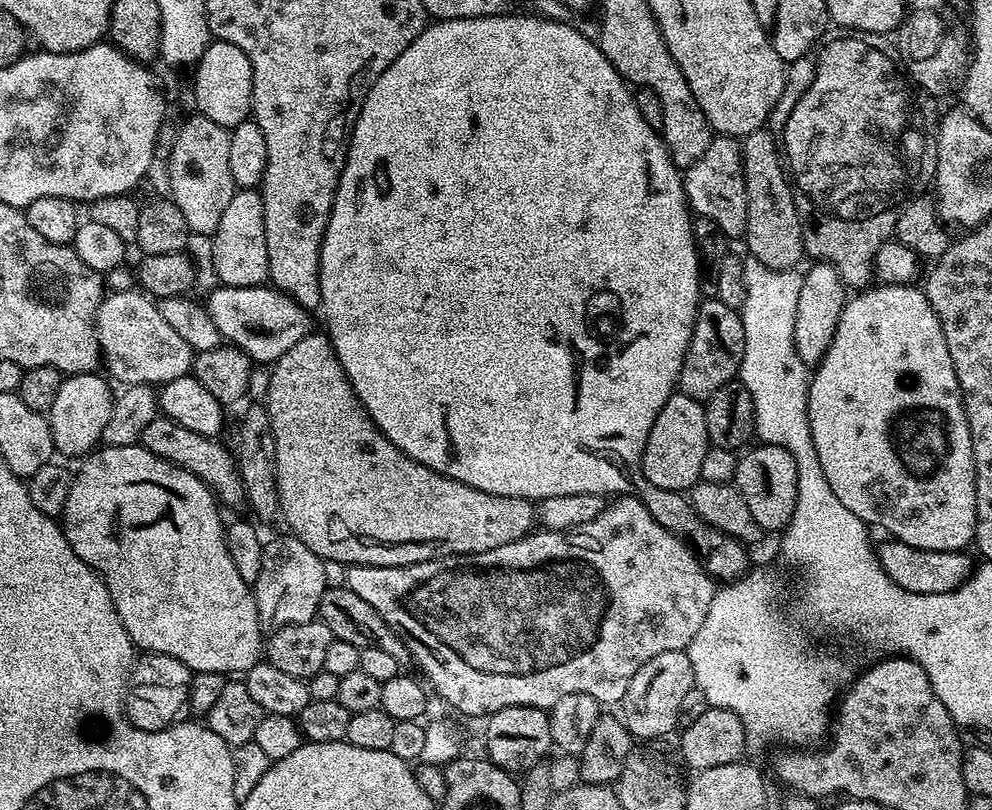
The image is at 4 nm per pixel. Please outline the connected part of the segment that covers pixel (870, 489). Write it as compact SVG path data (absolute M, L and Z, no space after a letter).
M882 284L857 291L847 301L838 318L834 338L826 354L815 365L808 381L808 421L814 438L814 450L818 450L818 462L822 462L822 474L830 482L830 490L838 494L842 506L869 526L877 524L888 531L893 540L906 542L918 550L950 550L959 552L973 543L976 535L976 463L972 449L972 435L964 409L964 396L960 392L958 374L954 374L954 362L950 362L950 350L946 350L946 334L934 314L934 306L926 298L923 287L910 284Z

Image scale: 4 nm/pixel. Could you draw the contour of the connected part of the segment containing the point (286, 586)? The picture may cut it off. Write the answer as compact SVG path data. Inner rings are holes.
M283 534L269 539L262 554L262 571L254 585L256 609L260 615L260 626L271 634L282 626L301 624L317 619L322 602L322 594L330 586L325 561L320 559L306 542L296 536Z

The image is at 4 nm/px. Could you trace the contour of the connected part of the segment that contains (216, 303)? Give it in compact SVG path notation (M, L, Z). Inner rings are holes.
M271 286L259 288L226 288L216 289L206 299L210 318L220 331L223 339L233 348L241 348L249 360L260 366L271 366L276 363L290 346L302 342L302 338L313 335L313 313L294 302L284 292Z

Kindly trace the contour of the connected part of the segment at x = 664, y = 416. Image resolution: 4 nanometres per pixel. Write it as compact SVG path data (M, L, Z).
M677 391L666 406L658 410L658 418L654 418L654 426L650 426L640 467L654 486L684 494L700 480L702 458L706 458L709 446L703 403Z

